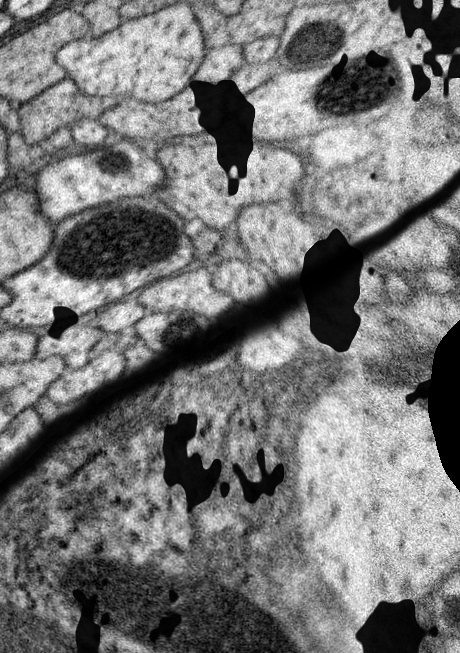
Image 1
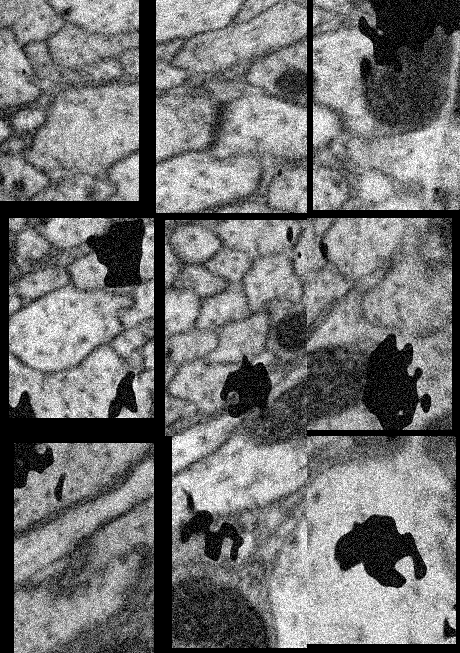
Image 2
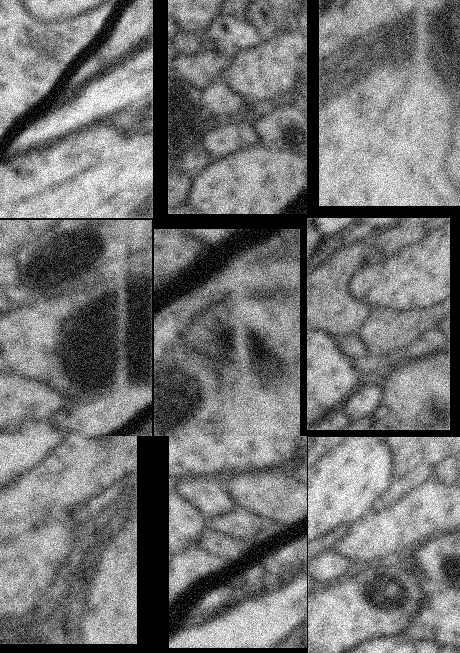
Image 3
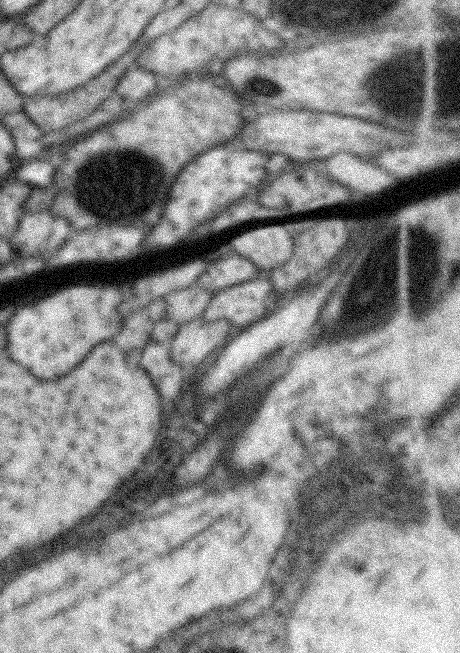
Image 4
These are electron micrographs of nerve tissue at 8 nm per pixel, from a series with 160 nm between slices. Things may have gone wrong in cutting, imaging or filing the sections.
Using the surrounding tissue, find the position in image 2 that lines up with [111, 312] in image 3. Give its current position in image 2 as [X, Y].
[446, 43]

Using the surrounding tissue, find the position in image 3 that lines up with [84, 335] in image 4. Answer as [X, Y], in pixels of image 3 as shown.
[283, 196]

